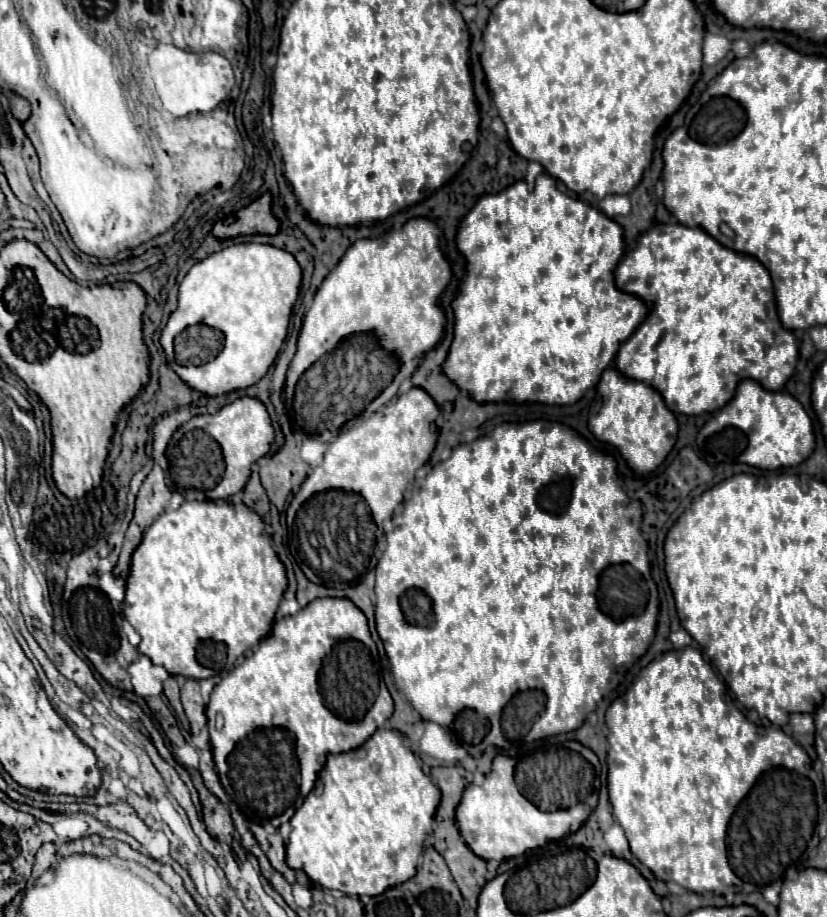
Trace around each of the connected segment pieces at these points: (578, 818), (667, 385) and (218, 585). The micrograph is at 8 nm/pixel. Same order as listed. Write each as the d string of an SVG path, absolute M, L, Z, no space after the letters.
M496 756L492 762L492 770L486 776L484 784L470 784L464 790L462 804L456 808L456 822L464 842L470 850L482 860L508 860L524 854L526 850L534 850L544 846L550 840L560 840L566 834L574 834L588 818L592 806L596 806L596 796L590 796L588 802L578 802L566 810L556 812L540 812L534 808L514 784L514 768L516 760L508 756Z
M682 224L654 226L638 238L632 252L622 256L614 278L618 290L640 298L648 306L648 316L640 328L618 350L616 370L658 390L674 414L696 416L724 408L744 376L756 380L766 390L780 390L792 376L798 346L794 334L784 330L778 320L770 274L758 260L724 248L702 228Z
M184 502L180 508L176 510L166 510L162 516L156 518L156 522L144 532L142 542L136 546L134 554L132 554L132 562L130 562L130 574L126 580L126 598L124 598L124 608L122 608L122 616L132 624L132 628L140 634L140 644L138 644L138 652L148 656L152 660L152 664L166 668L168 674L172 676L184 676L184 678L192 678L192 680L208 680L212 676L222 676L226 674L232 664L254 644L258 644L272 626L278 602L282 600L282 594L288 586L286 580L286 568L282 566L282 562L278 560L274 548L272 548L272 540L266 536L264 532L264 522L262 518L248 510L242 502L240 504L214 504L214 502Z

